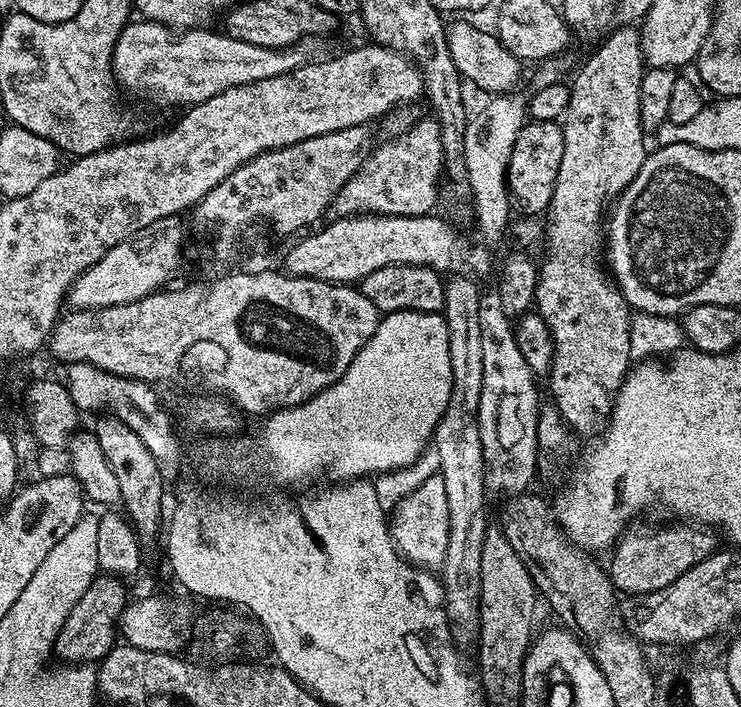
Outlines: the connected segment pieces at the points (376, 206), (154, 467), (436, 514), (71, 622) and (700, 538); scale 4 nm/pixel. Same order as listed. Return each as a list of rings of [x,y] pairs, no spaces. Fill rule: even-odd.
[[[420,120],[389,144],[373,147],[372,155],[338,190],[331,211],[337,217],[379,214],[382,216],[426,216],[438,198],[436,183],[444,172],[444,143],[440,121]]]
[[[101,415],[94,427],[98,444],[102,446],[102,454],[106,454],[106,462],[110,462],[110,470],[114,470],[114,478],[118,478],[120,504],[126,513],[137,537],[141,541],[152,540],[161,535],[160,515],[164,512],[164,476],[162,465],[146,450],[146,442],[126,426],[117,416]]]
[[[439,474],[426,479],[408,497],[398,501],[390,513],[390,529],[396,551],[409,564],[425,570],[439,569],[444,563],[448,541],[448,511],[446,510],[446,486]]]
[[[97,575],[86,594],[78,598],[74,610],[70,610],[56,639],[55,655],[60,655],[64,662],[71,662],[76,666],[83,665],[83,660],[99,662],[104,659],[104,655],[117,643],[120,616],[130,603],[130,595],[124,589],[124,584],[121,577]]]
[[[668,522],[661,528],[636,528],[632,526],[616,541],[611,549],[612,561],[607,561],[606,571],[617,593],[629,592],[632,598],[662,590],[677,578],[682,578],[690,566],[702,562],[711,552],[717,551],[718,536],[713,529],[696,522]]]

